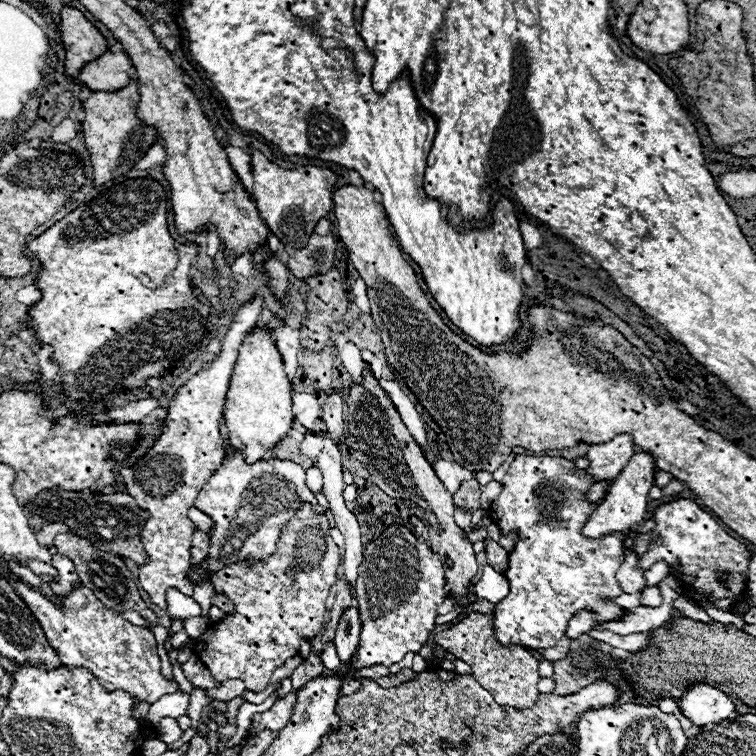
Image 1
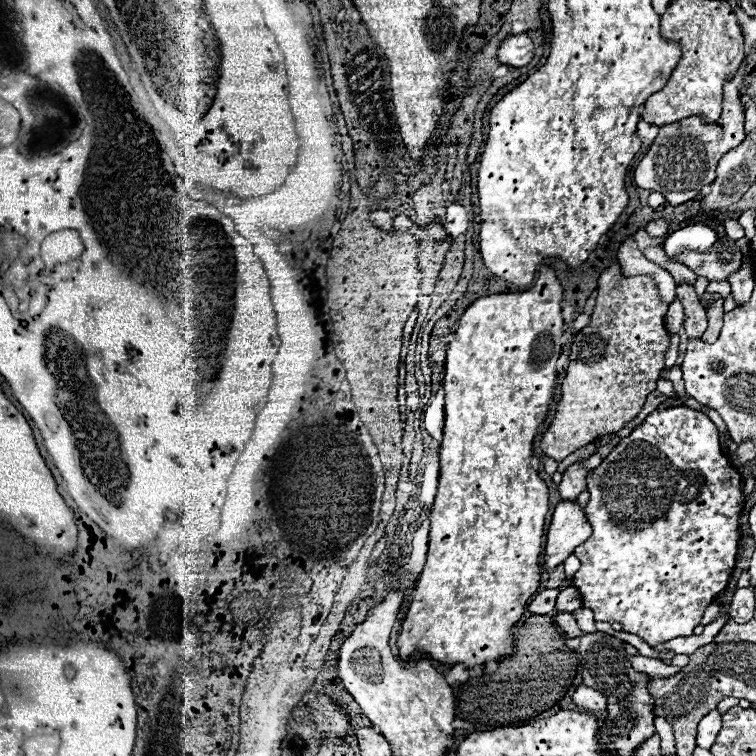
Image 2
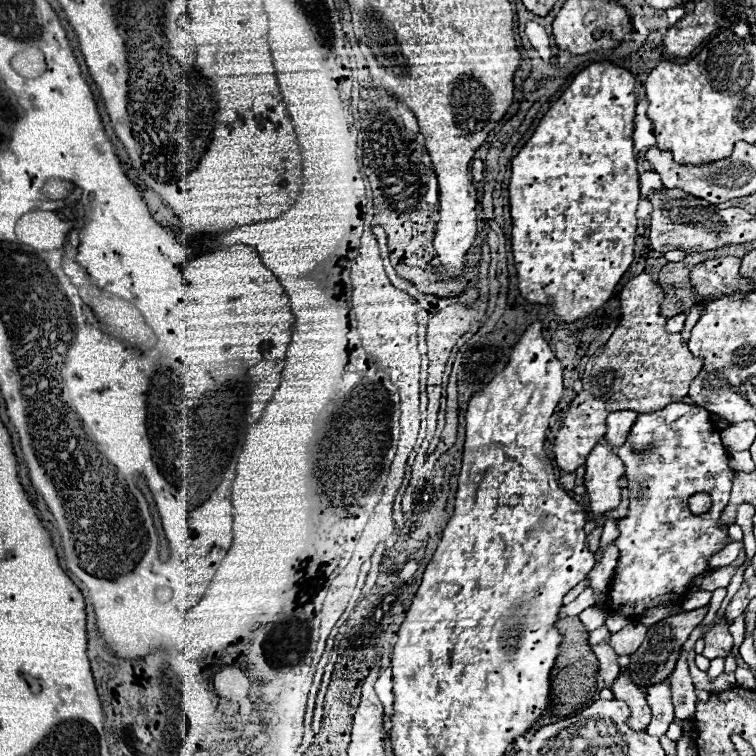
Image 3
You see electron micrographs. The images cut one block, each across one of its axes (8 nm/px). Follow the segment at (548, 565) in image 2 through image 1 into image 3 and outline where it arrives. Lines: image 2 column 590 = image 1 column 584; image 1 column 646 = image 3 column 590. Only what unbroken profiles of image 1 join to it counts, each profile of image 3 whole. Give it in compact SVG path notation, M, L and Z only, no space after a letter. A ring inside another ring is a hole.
M596 444L586 460L584 486L590 496L590 512L606 514L620 504L620 478L626 468L620 462L614 448L608 444Z

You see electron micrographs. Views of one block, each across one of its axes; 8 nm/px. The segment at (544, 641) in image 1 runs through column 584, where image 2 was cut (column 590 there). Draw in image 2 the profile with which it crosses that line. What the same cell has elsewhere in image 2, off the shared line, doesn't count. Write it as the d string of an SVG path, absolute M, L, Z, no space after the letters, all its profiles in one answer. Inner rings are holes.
M686 406L654 410L630 436L620 440L620 444L604 458L604 462L596 470L590 470L590 476L588 476L590 502L584 508L584 512L586 512L594 532L584 544L580 544L574 550L574 554L578 556L582 566L578 568L578 572L574 574L574 580L572 580L572 584L578 588L578 592L582 596L584 608L590 608L598 622L610 622L610 624L620 622L624 632L640 636L650 646L668 642L678 636L692 636L692 630L700 624L704 610L726 588L728 578L736 564L736 552L738 552L738 540L740 540L738 518L744 508L744 494L742 494L740 486L742 486L742 476L734 466L730 466L728 458L724 456L720 442L718 442L718 430L704 412L698 412L698 410L692 410Z

